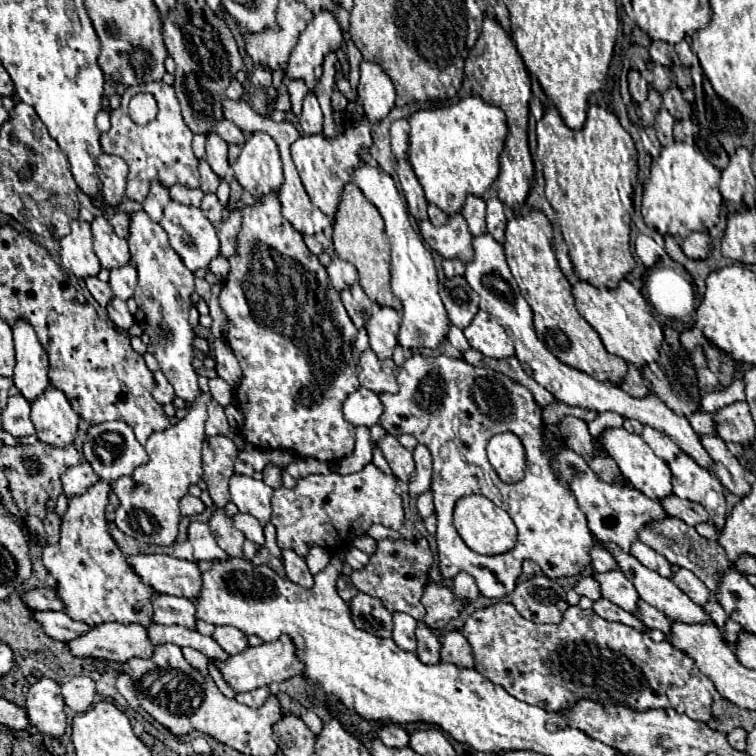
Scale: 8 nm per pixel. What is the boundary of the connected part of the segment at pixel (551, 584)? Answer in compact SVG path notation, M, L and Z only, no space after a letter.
M544 574L520 582L510 594L510 602L532 622L560 622L568 608L564 588Z

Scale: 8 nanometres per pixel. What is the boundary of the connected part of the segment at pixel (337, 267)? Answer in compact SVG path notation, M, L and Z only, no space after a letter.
M338 256L332 258L332 262L330 262L330 266L328 266L326 270L328 270L328 276L330 276L330 280L332 280L332 286L334 286L338 292L342 292L344 288L348 288L348 286L352 286L352 284L358 282L356 268L354 268L350 262L340 260Z

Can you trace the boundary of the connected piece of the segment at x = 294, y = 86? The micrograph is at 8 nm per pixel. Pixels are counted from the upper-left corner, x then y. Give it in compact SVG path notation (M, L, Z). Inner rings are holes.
M290 80L286 88L288 88L288 94L290 94L292 112L298 116L300 110L302 110L302 100L304 100L304 96L306 96L310 90L306 88L306 84L304 84L302 80Z

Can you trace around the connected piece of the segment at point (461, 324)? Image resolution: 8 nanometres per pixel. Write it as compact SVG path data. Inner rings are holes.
M454 276L446 280L440 296L448 310L450 322L456 328L466 328L478 312L478 294L468 286L464 276Z

